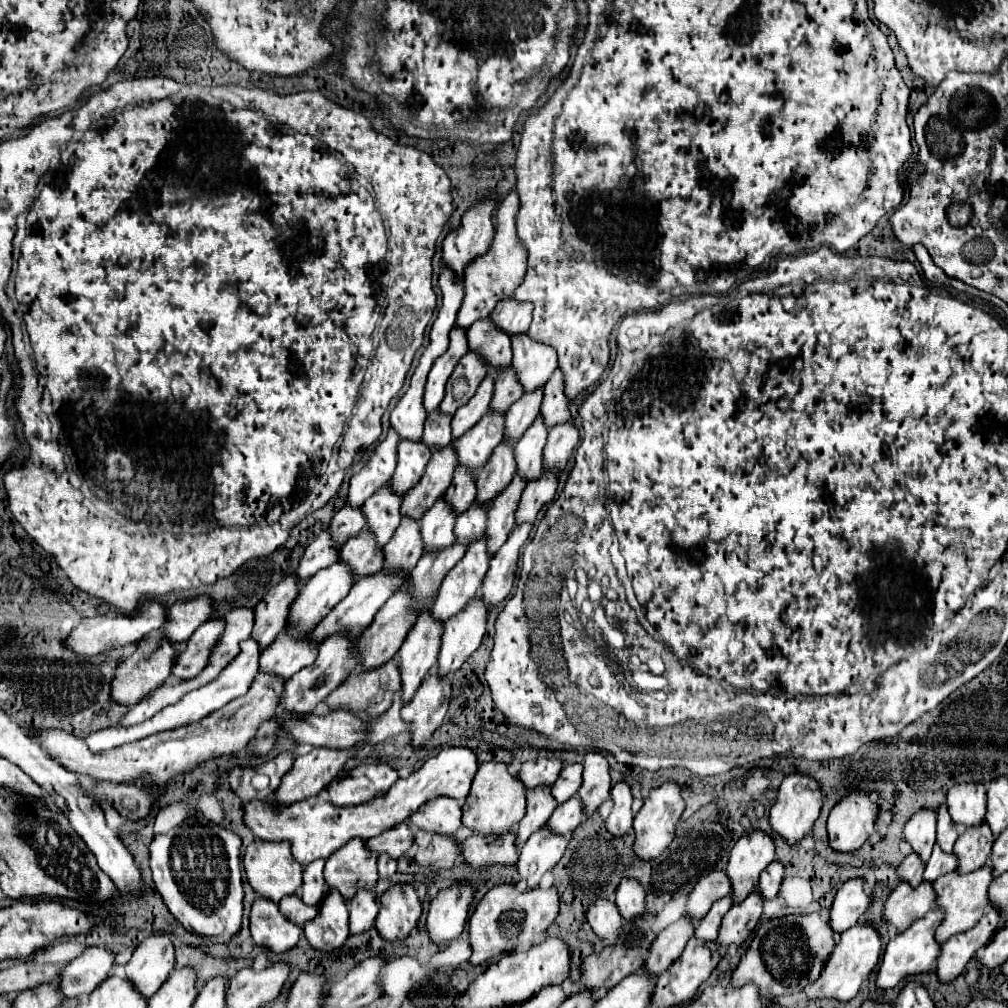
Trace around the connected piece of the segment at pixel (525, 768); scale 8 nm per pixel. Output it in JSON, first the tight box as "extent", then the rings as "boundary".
{"extent":[518,757,564,789],"boundary":[[[540,757],[540,759],[534,759],[534,761],[526,761],[522,765],[522,769],[518,771],[518,777],[522,777],[522,781],[528,789],[534,789],[534,785],[542,785],[542,783],[554,785],[562,767],[564,767],[564,763],[556,757],[552,757],[552,759]]]}

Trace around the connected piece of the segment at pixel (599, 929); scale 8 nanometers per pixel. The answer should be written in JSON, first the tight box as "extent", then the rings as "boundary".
{"extent":[586,897,622,943],"boundary":[[[600,897],[598,901],[594,901],[594,903],[588,907],[586,919],[588,919],[590,927],[594,929],[594,933],[596,933],[598,937],[610,939],[610,943],[616,941],[618,929],[620,929],[620,925],[622,925],[622,917],[620,917],[620,911],[618,911],[616,903]]]}

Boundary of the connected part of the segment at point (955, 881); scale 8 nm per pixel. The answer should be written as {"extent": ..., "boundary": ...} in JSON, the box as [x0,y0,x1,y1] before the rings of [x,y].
{"extent":[934,865,992,943],"boundary":[[[984,865],[982,869],[976,869],[972,873],[950,871],[950,873],[942,875],[942,877],[938,877],[938,881],[934,881],[936,903],[946,913],[942,925],[936,929],[936,937],[938,937],[940,943],[944,943],[948,937],[952,937],[956,933],[968,931],[970,927],[974,927],[980,921],[980,917],[990,907],[990,897],[988,897],[990,881],[992,881],[992,867],[990,865]]]}

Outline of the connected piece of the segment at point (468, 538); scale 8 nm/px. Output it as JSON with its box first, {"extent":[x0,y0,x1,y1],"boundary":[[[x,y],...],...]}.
{"extent":[456,503,488,545],"boundary":[[[472,503],[468,511],[460,513],[456,519],[456,539],[470,545],[474,539],[478,539],[478,535],[484,533],[486,529],[486,521],[488,521],[488,509],[486,505],[476,505]]]}

